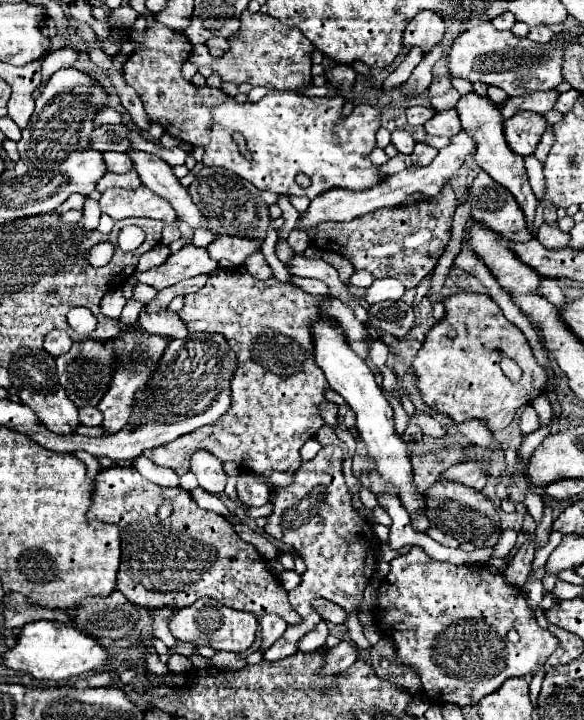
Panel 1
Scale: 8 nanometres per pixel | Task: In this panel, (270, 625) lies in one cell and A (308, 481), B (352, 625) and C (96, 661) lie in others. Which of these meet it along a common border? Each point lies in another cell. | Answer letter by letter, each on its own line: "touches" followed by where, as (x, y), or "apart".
A: touches (277, 639)
B: apart
C: apart

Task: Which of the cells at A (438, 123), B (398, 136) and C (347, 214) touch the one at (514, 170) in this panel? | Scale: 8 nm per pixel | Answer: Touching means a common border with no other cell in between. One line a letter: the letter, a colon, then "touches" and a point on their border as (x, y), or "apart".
A: touches (459, 118)
B: apart
C: touches (472, 135)

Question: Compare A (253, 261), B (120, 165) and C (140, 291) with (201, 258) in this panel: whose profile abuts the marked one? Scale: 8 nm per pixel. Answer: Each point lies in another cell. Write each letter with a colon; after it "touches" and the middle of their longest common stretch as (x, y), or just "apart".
A: apart
B: apart
C: touches (148, 284)

